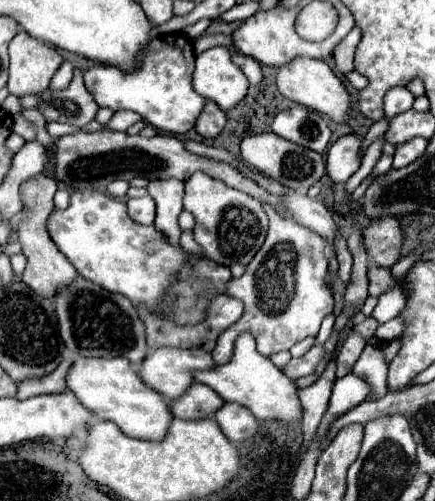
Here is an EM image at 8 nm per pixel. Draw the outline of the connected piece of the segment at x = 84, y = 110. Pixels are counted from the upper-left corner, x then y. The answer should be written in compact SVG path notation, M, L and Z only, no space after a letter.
M74 70L74 78L66 90L44 92L44 102L40 102L38 112L46 122L68 122L74 126L86 126L94 120L98 104L82 82L82 70Z

